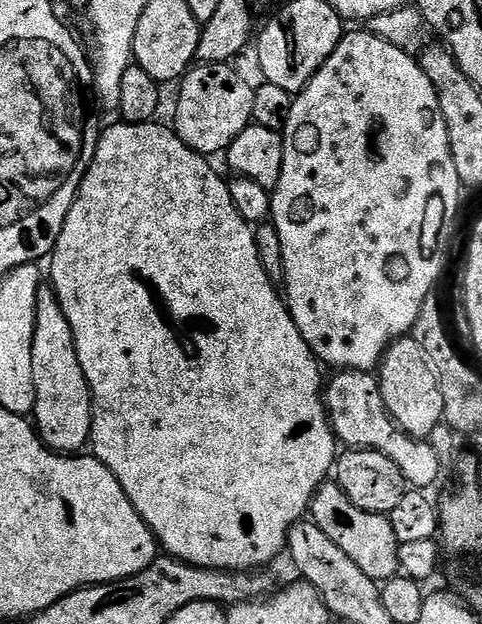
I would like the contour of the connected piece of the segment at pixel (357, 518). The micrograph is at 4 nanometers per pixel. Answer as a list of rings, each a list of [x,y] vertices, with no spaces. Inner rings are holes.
[[[327,482],[318,487],[314,500],[310,503],[309,515],[314,524],[368,574],[368,578],[385,582],[399,575],[398,548],[399,542],[396,538],[396,530],[392,530],[392,522],[389,515],[381,516],[372,514],[368,510],[360,510],[344,494],[342,487],[336,482]]]

